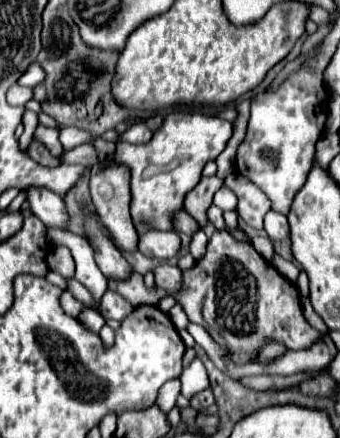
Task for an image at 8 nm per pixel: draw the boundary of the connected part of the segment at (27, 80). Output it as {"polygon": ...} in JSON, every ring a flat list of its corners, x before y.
{"polygon":[[32,63,32,65,26,69,26,73,20,77,20,85,34,87,34,85,42,83,42,77,44,77,42,69,38,69,38,65,34,65,34,63]]}

